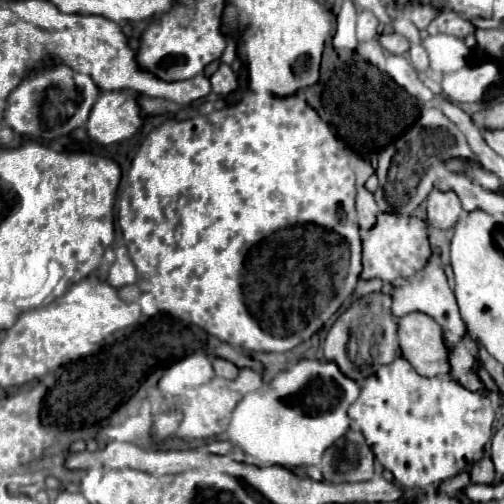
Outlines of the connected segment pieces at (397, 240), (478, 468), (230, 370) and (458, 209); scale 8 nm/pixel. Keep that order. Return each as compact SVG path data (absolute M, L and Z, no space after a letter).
M378 214L376 224L364 232L362 240L362 280L378 278L392 284L398 278L412 278L418 274L430 258L430 242L426 222L418 216L404 214Z
M488 456L482 458L482 460L478 460L472 466L472 470L470 470L470 480L476 482L476 484L492 484L494 476L496 476L494 464L492 464L492 460Z
M216 358L212 364L214 364L214 372L216 372L216 376L220 376L220 378L228 378L228 380L232 380L232 378L238 376L238 368L236 368L232 362L228 362L228 360Z
M434 188L428 196L428 224L440 230L452 228L460 214L464 212L458 196L454 192L442 192L440 188Z

